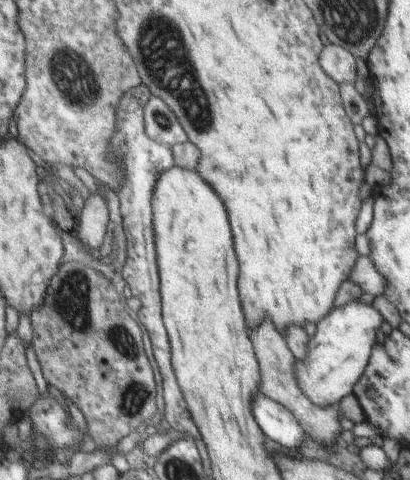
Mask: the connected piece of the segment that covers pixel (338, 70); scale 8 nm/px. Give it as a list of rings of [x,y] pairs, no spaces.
[[[326,43],[324,46],[324,70],[328,78],[334,82],[348,82],[356,80],[355,60],[353,55],[336,44]]]

